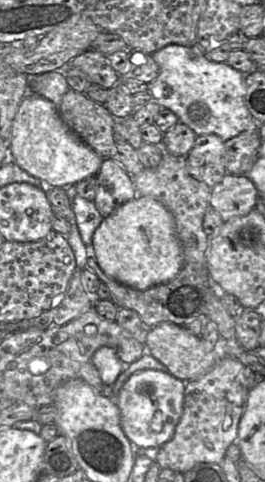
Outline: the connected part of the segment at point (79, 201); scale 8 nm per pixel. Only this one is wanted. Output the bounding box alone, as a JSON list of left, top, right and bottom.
[61,187,104,247]

